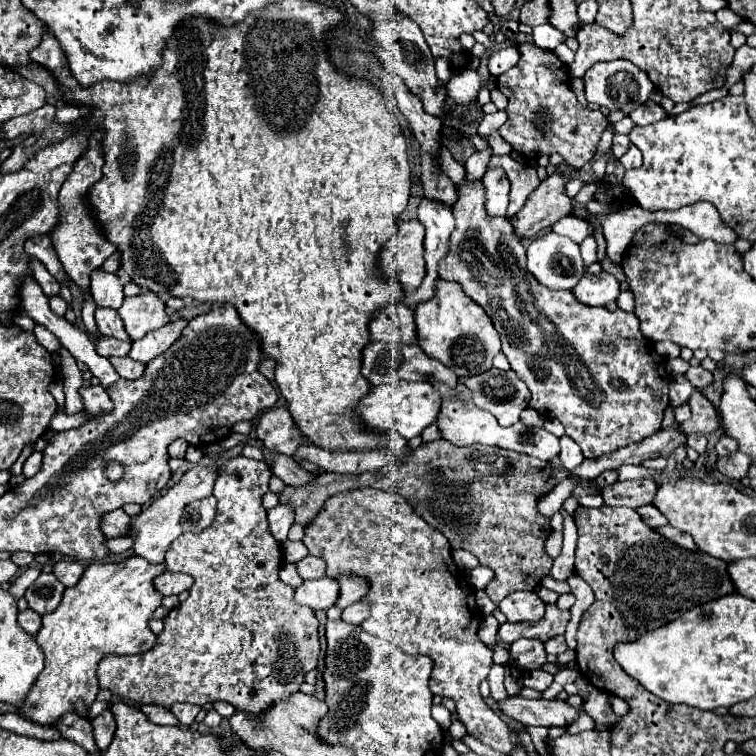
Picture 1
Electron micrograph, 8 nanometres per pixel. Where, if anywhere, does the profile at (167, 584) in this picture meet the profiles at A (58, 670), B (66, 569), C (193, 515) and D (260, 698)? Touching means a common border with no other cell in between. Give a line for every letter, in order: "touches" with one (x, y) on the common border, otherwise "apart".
A: touches (154, 584)
B: apart
C: apart
D: touches (186, 574)

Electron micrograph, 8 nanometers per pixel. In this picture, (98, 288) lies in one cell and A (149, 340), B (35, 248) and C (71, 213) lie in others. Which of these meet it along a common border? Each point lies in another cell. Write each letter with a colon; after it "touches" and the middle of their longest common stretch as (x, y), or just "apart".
A: apart
B: apart
C: touches (89, 277)

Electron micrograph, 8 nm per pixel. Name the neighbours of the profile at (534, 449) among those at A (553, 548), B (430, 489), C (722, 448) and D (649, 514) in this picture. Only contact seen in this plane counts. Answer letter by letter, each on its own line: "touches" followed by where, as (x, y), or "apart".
A: apart
B: touches (494, 446)
C: apart
D: apart

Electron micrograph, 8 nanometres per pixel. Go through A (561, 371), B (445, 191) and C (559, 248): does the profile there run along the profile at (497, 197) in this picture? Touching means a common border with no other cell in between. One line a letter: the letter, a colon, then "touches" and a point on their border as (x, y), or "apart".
A: touches (484, 203)
B: apart
C: apart

